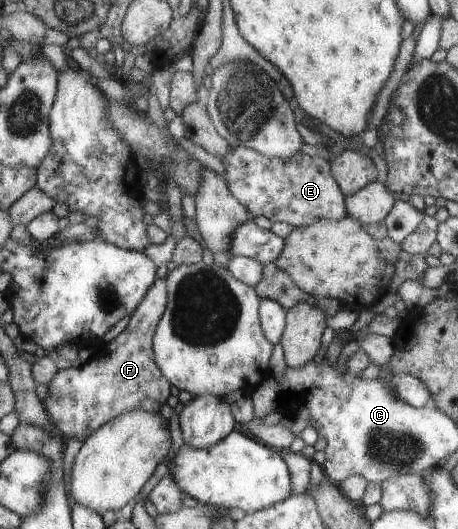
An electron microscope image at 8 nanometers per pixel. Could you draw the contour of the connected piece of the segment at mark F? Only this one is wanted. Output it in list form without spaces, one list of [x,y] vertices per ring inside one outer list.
[[[170,272],[166,277],[156,279],[155,285],[148,291],[147,296],[130,317],[127,327],[115,339],[106,344],[104,354],[92,355],[78,368],[60,369],[54,380],[48,385],[48,394],[43,404],[51,416],[52,424],[62,432],[65,438],[78,438],[86,442],[87,438],[103,424],[127,410],[146,409],[159,413],[158,410],[162,404],[172,404],[176,389],[156,362],[153,347],[160,319],[167,309],[169,274]]]

